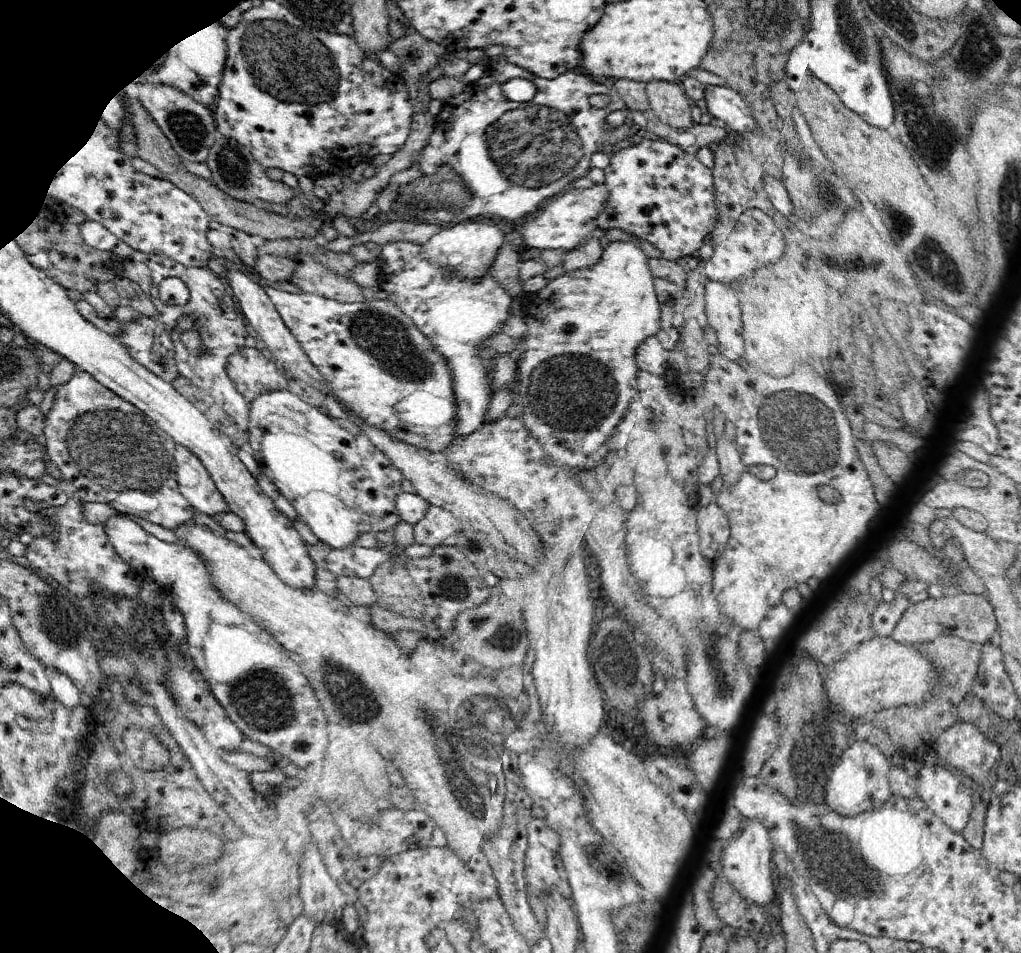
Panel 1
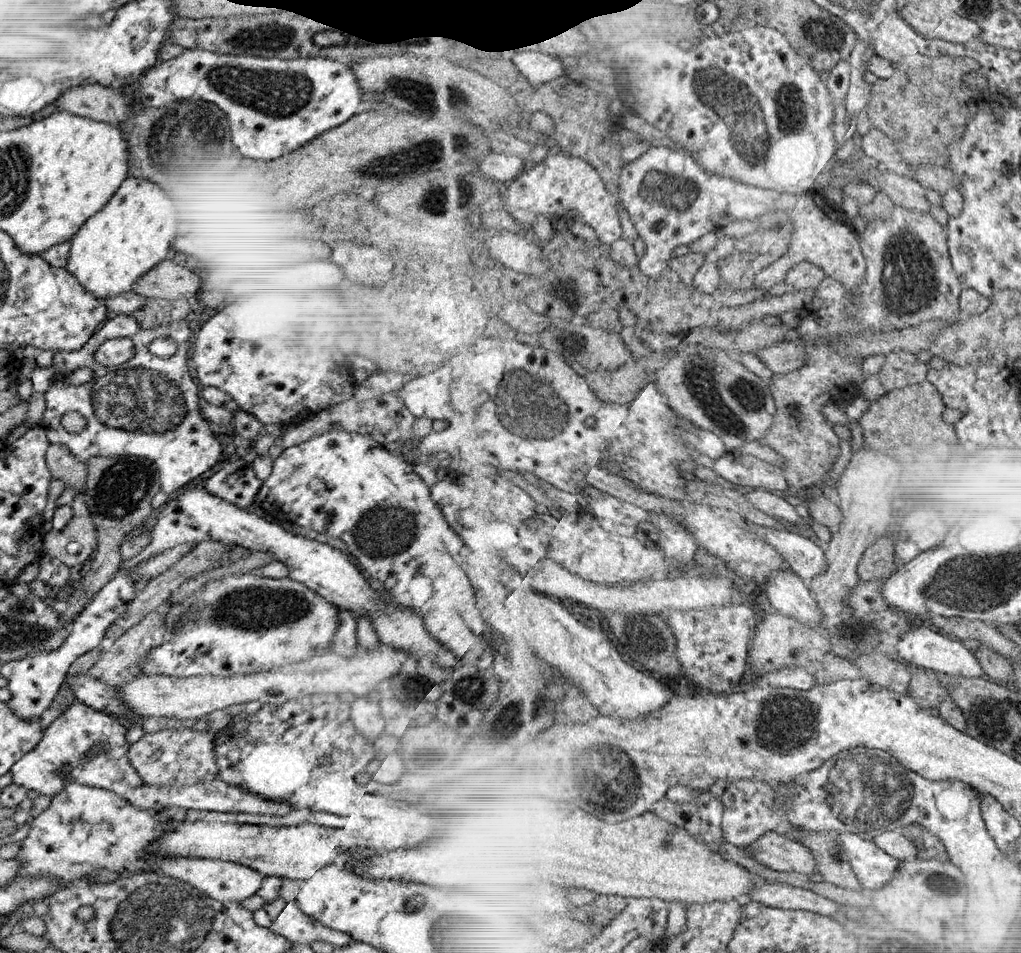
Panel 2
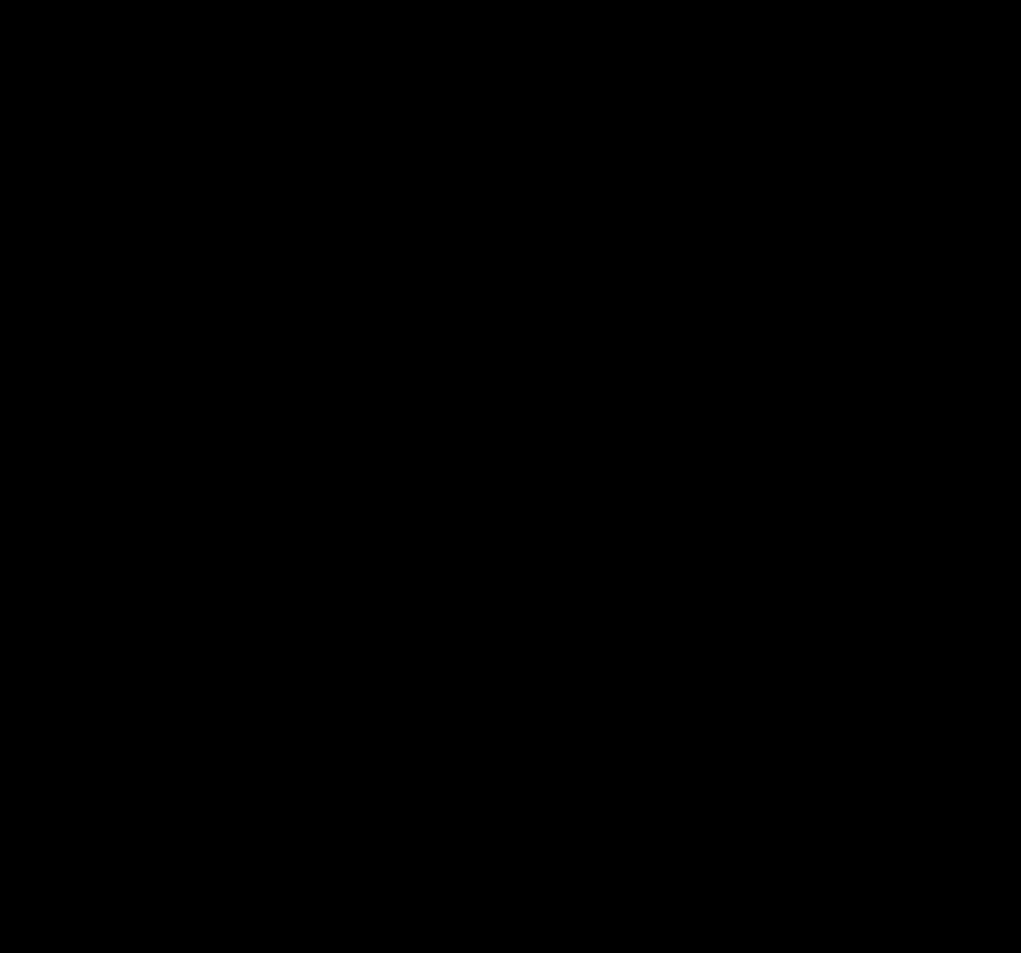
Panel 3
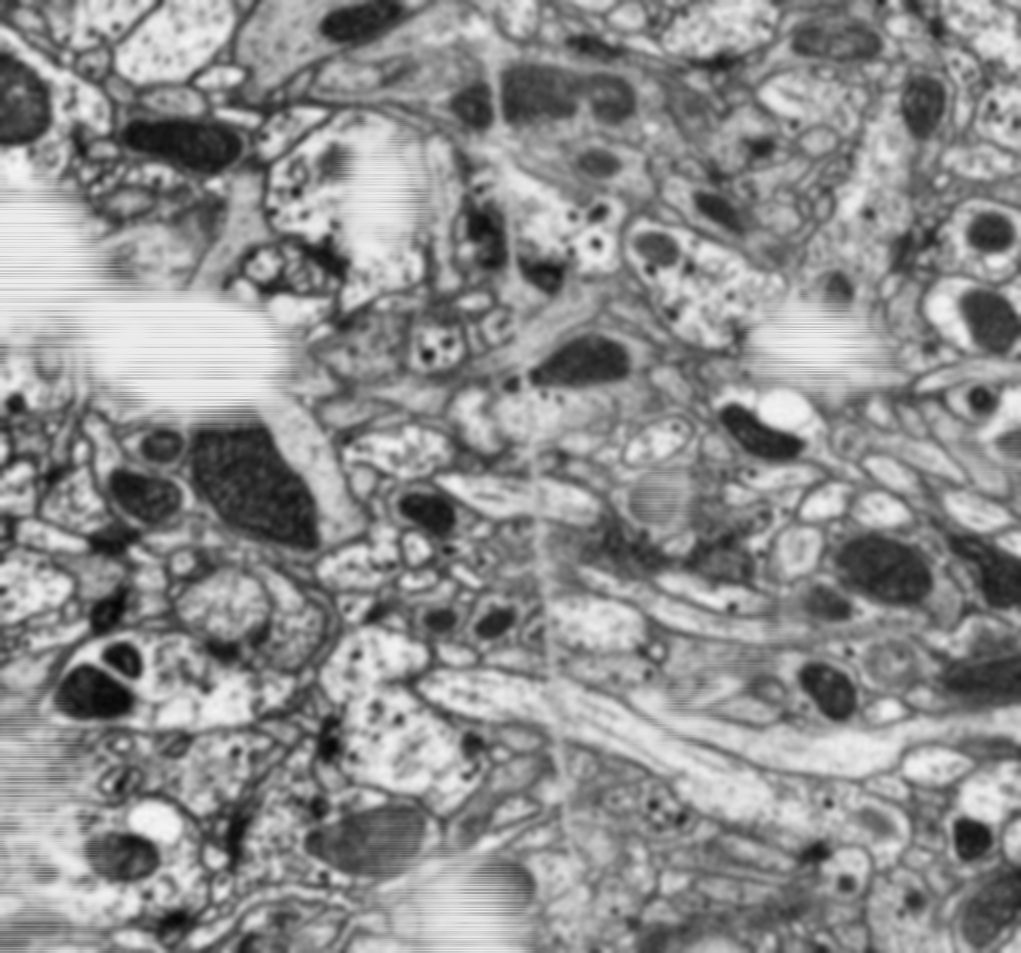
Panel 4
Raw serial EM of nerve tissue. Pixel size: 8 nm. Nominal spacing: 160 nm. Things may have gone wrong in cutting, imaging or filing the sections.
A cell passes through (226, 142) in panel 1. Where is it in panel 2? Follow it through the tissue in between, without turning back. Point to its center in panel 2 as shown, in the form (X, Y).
(10, 629)

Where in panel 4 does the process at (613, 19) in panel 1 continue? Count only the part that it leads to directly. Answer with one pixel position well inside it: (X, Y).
(194, 21)

